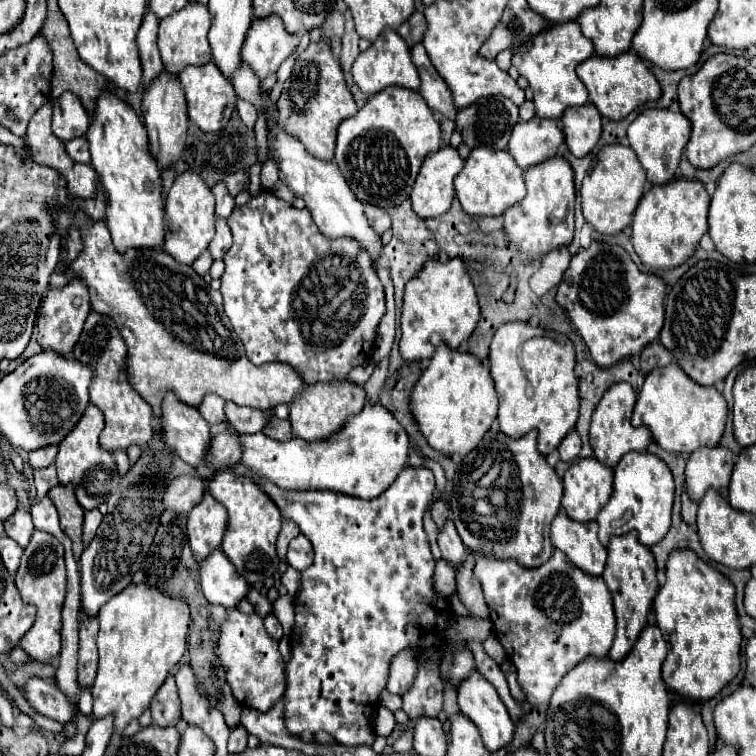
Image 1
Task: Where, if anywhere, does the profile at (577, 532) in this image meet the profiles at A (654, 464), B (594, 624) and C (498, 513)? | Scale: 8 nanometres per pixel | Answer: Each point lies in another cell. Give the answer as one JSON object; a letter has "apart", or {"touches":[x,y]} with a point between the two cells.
{"A":{"touches":[598,536]},"B":{"touches":[576,565]},"C":{"touches":[549,529]}}

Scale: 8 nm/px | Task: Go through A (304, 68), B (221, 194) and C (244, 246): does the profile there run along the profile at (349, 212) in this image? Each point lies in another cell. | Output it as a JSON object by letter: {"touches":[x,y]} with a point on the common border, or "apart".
{"A":{"touches":[303,145]},"B":"apart","C":{"touches":[339,238]}}

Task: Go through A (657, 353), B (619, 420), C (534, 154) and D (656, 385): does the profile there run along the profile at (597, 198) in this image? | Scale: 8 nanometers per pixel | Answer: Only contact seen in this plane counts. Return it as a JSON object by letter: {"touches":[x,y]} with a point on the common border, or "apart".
{"A":"apart","B":"apart","C":"apart","D":"apart"}

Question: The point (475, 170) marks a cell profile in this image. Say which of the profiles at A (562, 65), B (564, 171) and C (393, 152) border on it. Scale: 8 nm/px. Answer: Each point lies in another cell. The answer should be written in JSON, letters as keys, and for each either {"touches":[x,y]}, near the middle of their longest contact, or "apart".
{"A":"apart","B":{"touches":[522,198]},"C":"apart"}

